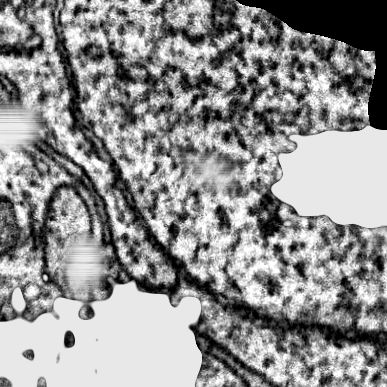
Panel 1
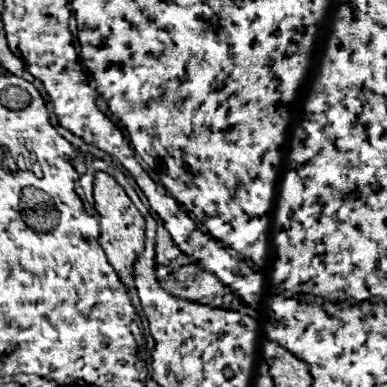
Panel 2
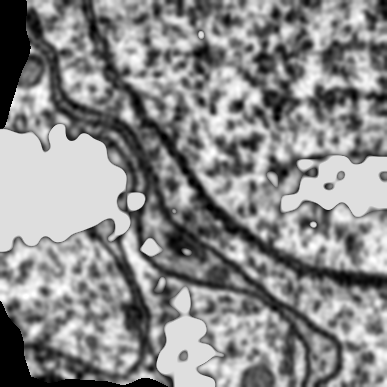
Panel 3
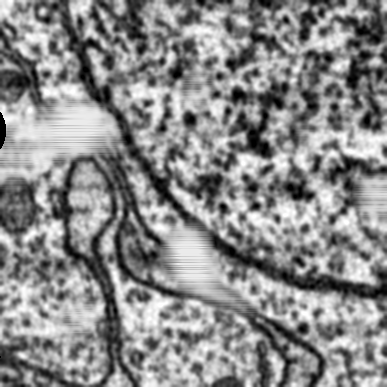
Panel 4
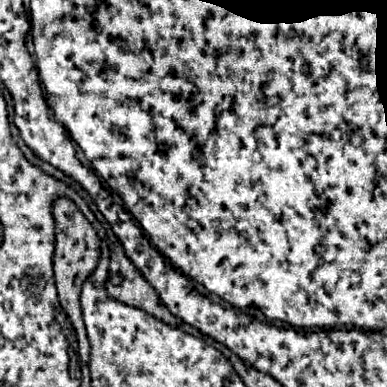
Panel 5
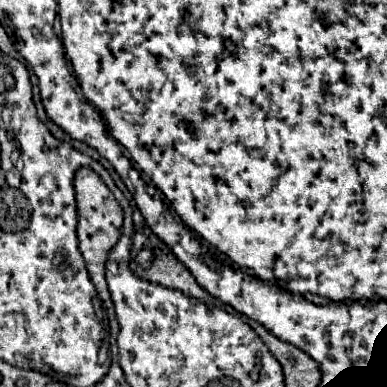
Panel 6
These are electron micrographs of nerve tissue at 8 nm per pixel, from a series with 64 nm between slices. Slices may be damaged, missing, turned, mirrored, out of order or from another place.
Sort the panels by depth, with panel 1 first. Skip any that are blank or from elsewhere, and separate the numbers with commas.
1, 4, 3, 2, 6, 5

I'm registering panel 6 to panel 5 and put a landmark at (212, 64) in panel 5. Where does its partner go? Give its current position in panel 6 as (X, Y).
(236, 40)

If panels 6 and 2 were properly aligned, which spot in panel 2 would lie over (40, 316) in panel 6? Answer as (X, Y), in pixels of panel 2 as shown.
(74, 330)

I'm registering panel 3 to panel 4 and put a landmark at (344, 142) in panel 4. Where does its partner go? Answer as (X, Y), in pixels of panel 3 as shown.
(367, 110)

